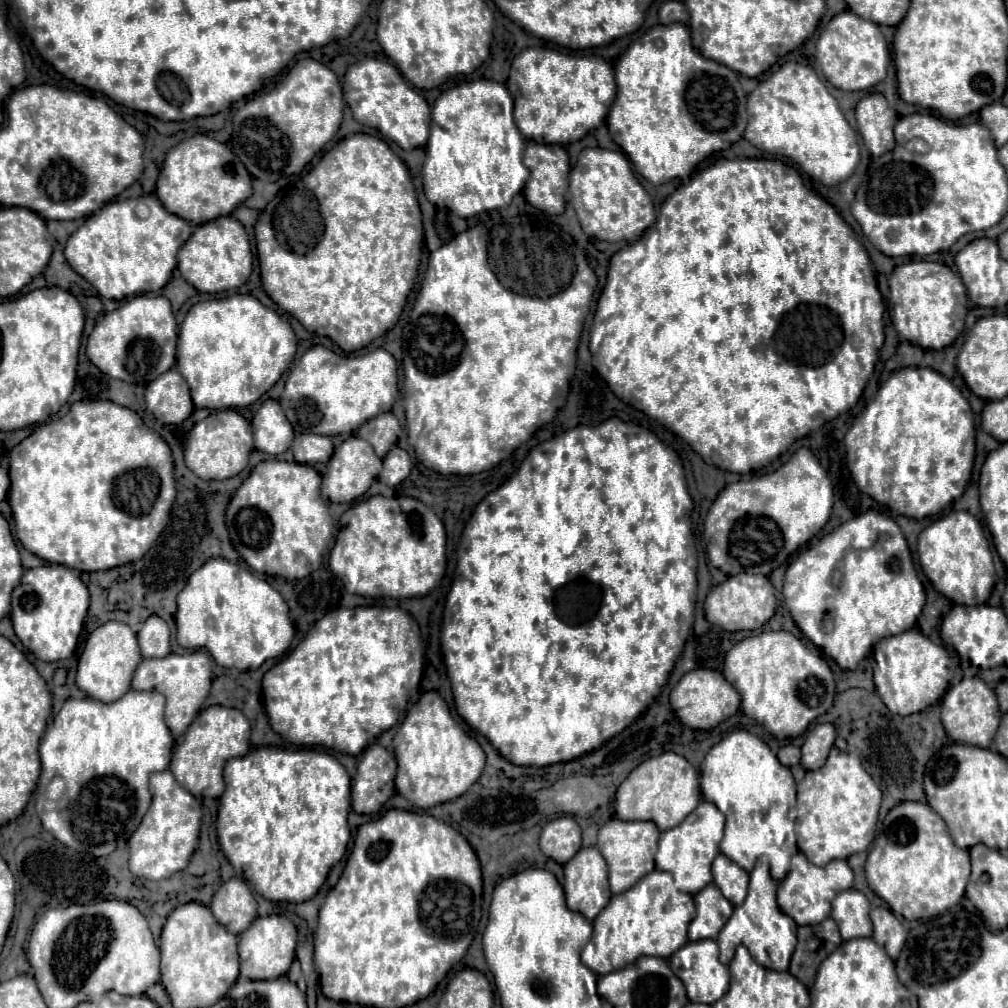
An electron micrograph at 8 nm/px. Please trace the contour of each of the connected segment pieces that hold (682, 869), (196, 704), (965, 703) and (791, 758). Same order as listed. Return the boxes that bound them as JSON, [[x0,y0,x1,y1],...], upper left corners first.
[[655,801,725,895],[133,651,211,735],[941,677,1001,747],[777,745,801,767]]

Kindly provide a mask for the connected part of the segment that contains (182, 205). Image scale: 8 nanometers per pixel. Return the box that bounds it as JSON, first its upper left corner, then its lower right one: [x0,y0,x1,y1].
[155,135,251,225]

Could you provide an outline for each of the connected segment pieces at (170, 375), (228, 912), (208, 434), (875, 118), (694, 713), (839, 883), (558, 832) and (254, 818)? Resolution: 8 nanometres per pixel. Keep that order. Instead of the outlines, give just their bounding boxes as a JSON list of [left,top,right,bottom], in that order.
[[145,369,193,423],[209,879,257,935],[185,409,253,479],[855,93,897,159],[671,669,739,729],[777,853,853,925],[539,817,581,863],[217,747,351,903]]

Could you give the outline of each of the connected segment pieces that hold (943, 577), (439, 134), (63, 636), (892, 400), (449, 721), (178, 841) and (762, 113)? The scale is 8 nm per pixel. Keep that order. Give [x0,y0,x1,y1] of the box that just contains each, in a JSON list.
[[919,511,995,605],[423,79,529,217],[11,565,89,661],[845,367,975,519],[393,691,485,809],[129,769,201,881],[745,61,859,185]]

